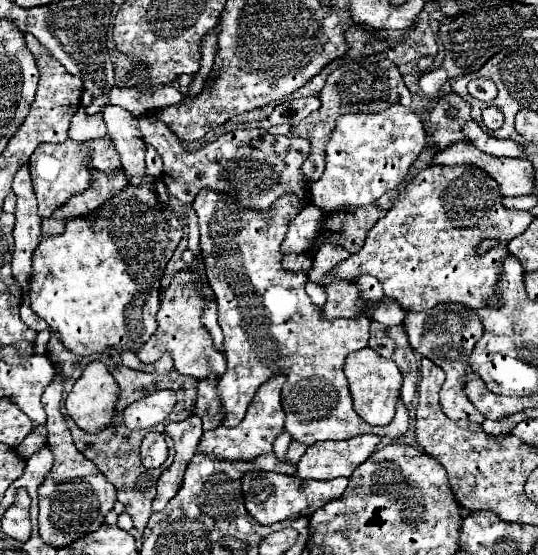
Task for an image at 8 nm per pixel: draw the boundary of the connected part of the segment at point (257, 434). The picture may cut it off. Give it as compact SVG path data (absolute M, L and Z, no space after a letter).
M278 371L276 375L272 375L268 381L264 381L258 389L258 393L254 395L246 417L242 419L240 425L232 427L232 429L210 429L204 431L196 453L204 453L204 455L214 455L220 461L254 461L260 455L272 453L272 443L274 439L284 431L284 409L280 403L280 391L282 385L286 381L284 371Z

